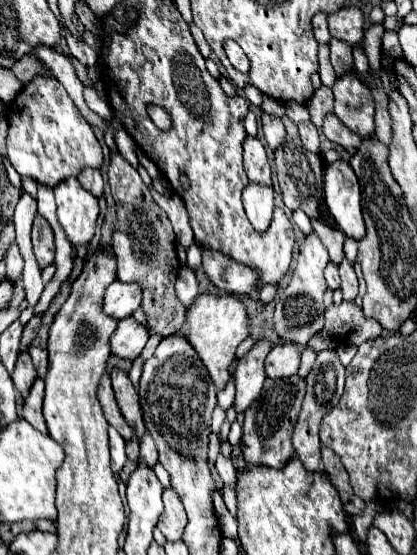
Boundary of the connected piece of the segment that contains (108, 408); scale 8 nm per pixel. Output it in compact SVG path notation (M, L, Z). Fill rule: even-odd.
M108 372L102 376L100 386L98 386L98 402L102 406L102 412L104 412L106 420L108 420L108 424L114 426L124 440L130 440L134 432L132 432L132 428L128 428L126 420L120 416L120 408L116 404L114 392L112 392L112 384L110 384L110 374Z

